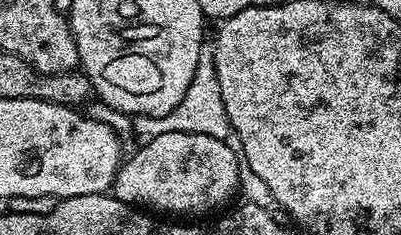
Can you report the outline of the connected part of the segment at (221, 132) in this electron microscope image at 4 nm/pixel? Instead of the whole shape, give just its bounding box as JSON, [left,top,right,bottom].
[130,39,231,147]

